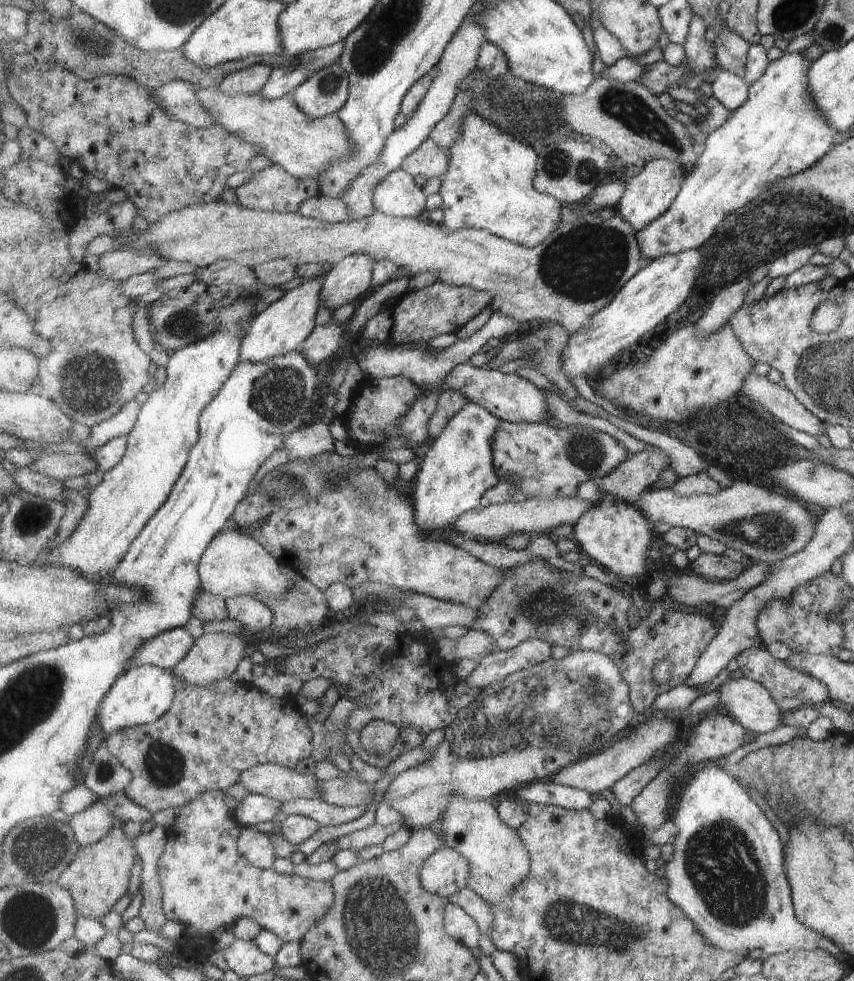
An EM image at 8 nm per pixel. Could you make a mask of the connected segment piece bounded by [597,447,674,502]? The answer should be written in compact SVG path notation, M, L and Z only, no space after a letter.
M655 447L632 454L623 465L597 483L606 498L612 496L633 502L662 480L662 472L668 466L674 466L670 454L662 447Z

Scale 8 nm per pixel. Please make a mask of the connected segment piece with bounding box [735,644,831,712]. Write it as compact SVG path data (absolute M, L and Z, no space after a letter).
M756 645L742 651L736 658L739 669L747 679L764 686L783 712L794 711L804 705L816 705L831 701L828 687L811 674L792 668L786 661L776 659L766 646Z

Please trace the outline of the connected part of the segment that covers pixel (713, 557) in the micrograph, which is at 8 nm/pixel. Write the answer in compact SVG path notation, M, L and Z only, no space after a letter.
M701 552L689 567L699 577L712 581L731 581L740 576L749 564L748 561L736 562L724 554Z

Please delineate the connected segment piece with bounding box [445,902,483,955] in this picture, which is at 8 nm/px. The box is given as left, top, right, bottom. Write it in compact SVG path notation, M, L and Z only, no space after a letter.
M448 903L445 912L447 931L452 938L470 947L476 955L480 951L483 932L476 919L461 906Z

